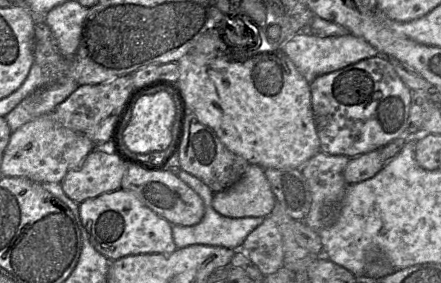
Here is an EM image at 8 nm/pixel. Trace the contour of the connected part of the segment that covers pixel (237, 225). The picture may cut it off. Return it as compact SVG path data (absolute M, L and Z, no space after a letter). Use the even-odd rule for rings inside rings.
M181 170L177 174L178 178L192 188L203 200L205 214L200 223L193 226L172 226L172 235L176 247L184 248L190 245L207 245L219 246L233 250L241 249L246 237L259 225L262 224L267 217L245 217L245 218L229 218L220 215L212 206L214 192L201 180L195 176Z

